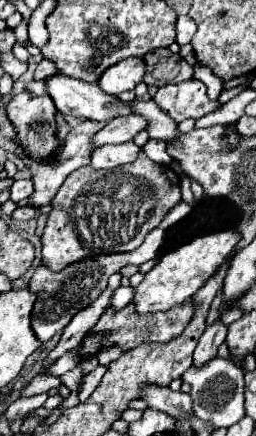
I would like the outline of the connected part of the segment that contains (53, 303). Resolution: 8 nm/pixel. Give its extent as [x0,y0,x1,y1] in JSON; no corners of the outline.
[28,202,192,342]

